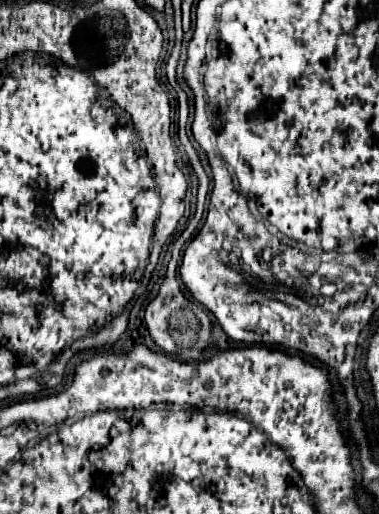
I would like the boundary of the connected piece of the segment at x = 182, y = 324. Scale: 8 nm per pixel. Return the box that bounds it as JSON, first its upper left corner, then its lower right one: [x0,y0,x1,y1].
[146,40,212,361]

